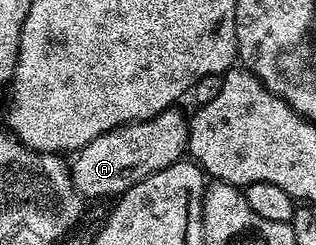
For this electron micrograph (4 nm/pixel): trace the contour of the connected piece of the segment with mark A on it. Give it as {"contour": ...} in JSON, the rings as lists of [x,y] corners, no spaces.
{"contour":[[[180,108],[158,112],[150,120],[131,122],[125,126],[114,128],[75,151],[71,159],[72,187],[79,192],[81,198],[115,199],[125,194],[134,184],[146,180],[154,172],[166,168],[170,164],[181,161],[188,148],[189,115],[183,114]]]}

